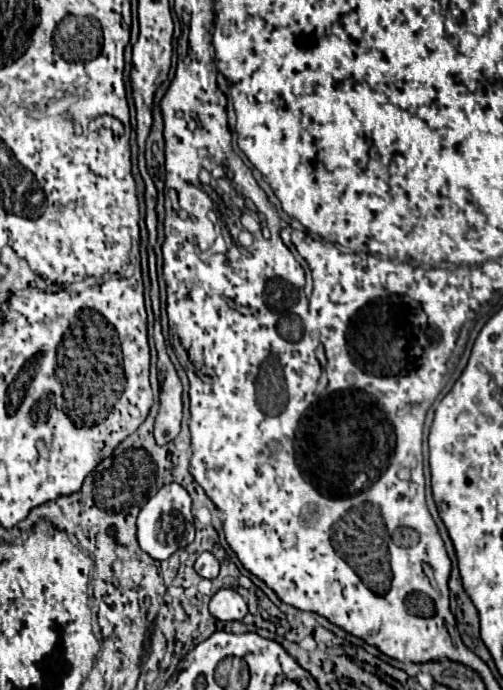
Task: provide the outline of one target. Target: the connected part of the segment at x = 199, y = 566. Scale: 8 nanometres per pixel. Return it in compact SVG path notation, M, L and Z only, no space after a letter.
M202 552L198 556L198 560L194 562L194 570L202 576L202 578L216 578L218 576L218 560L216 556L212 556L210 552Z

